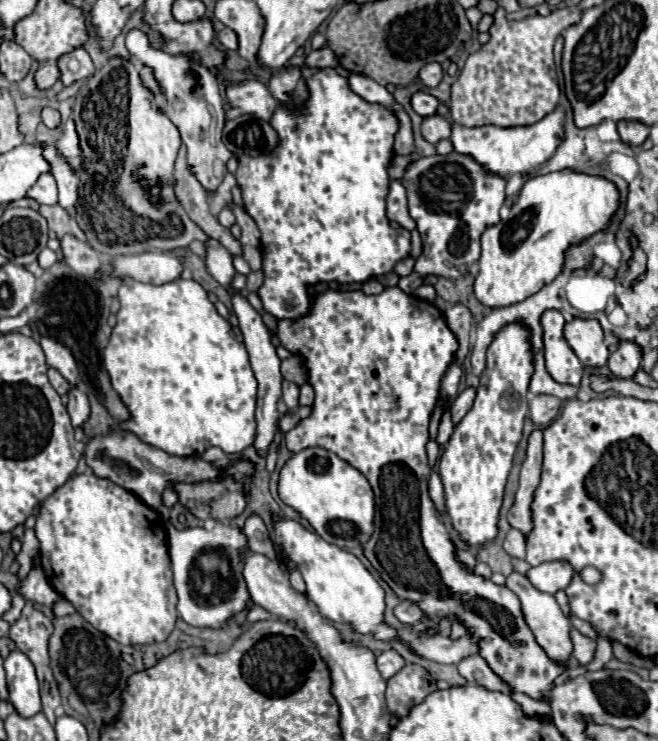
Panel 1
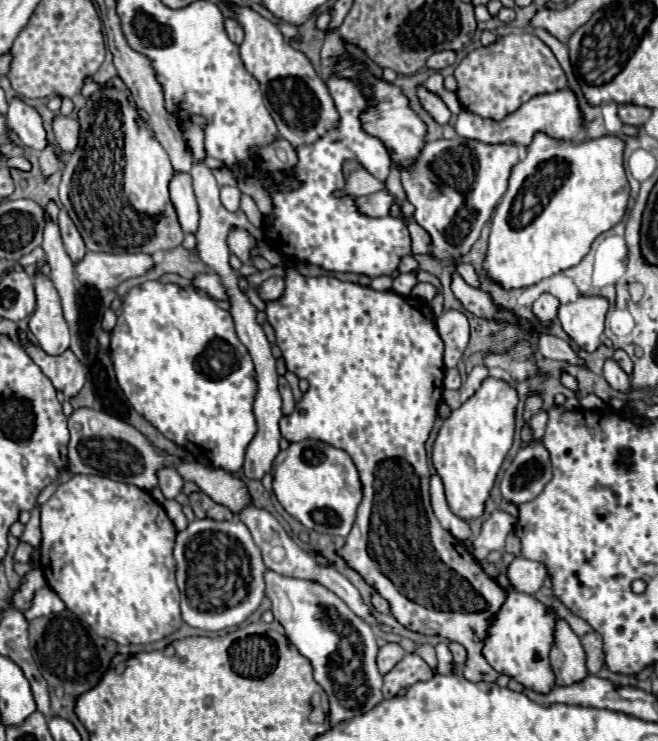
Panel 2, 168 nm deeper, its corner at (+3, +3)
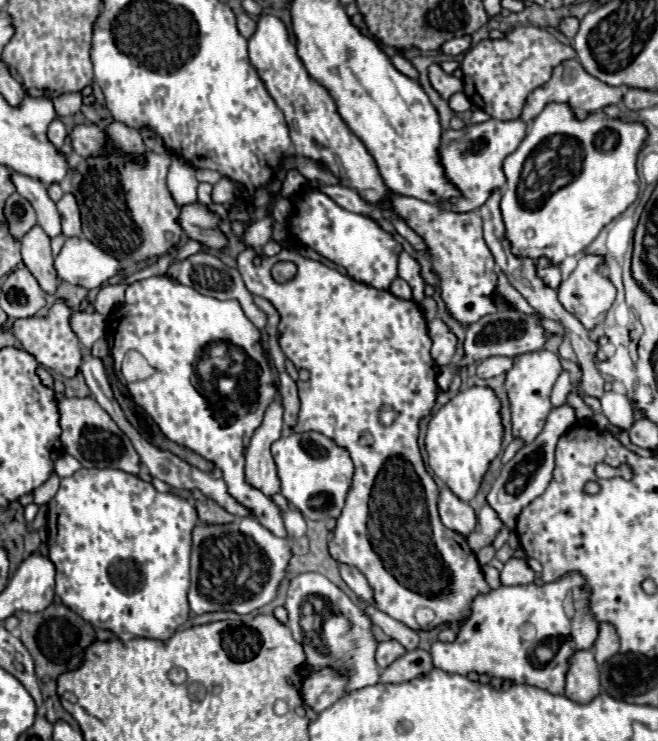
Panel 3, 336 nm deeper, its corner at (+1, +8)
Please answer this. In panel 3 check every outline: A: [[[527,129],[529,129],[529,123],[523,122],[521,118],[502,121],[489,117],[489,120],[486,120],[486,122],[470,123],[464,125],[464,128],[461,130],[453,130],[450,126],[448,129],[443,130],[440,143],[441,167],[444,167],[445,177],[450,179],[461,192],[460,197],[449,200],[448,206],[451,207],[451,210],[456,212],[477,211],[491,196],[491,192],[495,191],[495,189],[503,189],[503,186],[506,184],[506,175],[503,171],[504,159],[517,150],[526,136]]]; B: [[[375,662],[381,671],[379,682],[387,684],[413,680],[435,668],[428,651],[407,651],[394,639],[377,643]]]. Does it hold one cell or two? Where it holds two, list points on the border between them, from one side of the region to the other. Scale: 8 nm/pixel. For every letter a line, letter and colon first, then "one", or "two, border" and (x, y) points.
A: one
B: two, border (406, 651), (393, 660), (380, 670)

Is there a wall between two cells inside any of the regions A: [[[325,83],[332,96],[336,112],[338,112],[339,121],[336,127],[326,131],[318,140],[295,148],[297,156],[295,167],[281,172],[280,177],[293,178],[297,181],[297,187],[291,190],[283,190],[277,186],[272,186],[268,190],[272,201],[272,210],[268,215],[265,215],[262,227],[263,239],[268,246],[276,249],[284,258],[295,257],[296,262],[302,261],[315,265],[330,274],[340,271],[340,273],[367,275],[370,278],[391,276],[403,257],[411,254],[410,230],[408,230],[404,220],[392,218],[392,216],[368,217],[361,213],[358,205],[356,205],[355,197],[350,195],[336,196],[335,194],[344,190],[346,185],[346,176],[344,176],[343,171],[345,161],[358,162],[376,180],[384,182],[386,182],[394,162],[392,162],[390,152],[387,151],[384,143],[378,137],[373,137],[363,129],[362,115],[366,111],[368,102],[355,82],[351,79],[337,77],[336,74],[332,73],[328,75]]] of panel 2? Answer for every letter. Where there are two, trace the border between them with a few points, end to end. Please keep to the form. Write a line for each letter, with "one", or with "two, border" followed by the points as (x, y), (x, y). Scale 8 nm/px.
A: one

